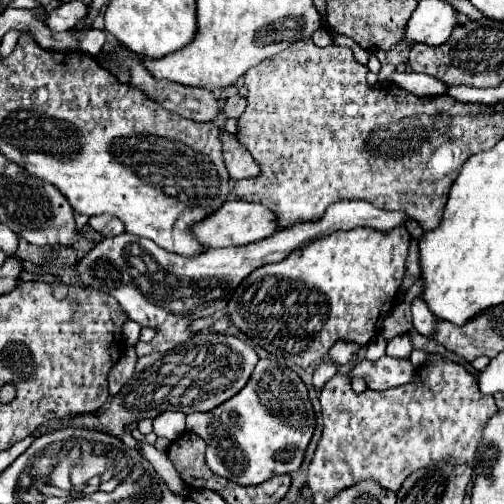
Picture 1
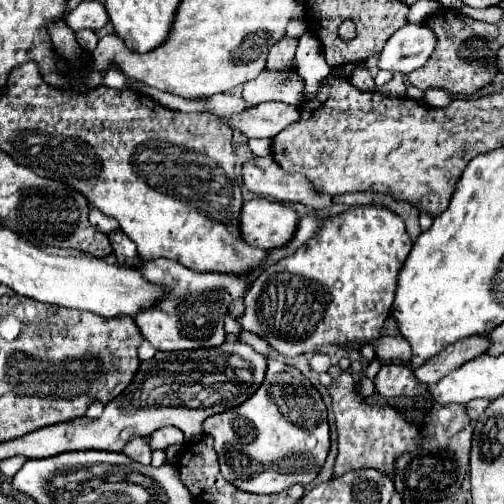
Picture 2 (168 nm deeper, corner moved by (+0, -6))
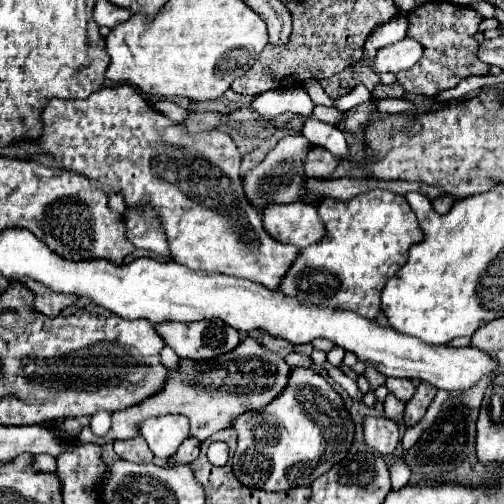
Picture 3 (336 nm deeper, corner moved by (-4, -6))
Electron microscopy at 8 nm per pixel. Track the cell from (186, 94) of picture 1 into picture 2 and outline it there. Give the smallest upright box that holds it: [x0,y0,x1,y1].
[222,102,298,138]

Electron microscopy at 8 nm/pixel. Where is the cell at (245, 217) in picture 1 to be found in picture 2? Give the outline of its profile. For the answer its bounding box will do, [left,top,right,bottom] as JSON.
[240,198,298,250]

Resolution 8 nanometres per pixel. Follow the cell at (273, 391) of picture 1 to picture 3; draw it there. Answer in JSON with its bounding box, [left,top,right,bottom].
[234,368,354,492]

